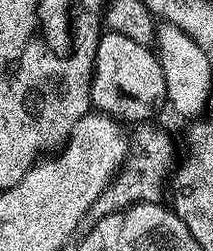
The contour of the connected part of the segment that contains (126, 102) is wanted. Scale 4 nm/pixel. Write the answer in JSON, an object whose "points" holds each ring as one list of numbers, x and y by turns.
{"points":[[102,33,93,57,93,83,89,97,100,113,122,123,141,124,152,119,149,117,156,112,157,105,165,102,163,70,156,53,122,34]]}

